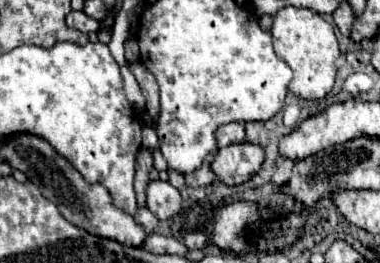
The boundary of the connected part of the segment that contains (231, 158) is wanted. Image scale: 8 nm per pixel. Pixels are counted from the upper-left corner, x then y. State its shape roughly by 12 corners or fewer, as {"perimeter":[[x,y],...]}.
{"perimeter":[[249,141],[215,153],[211,169],[239,185],[261,169],[265,151]]}

